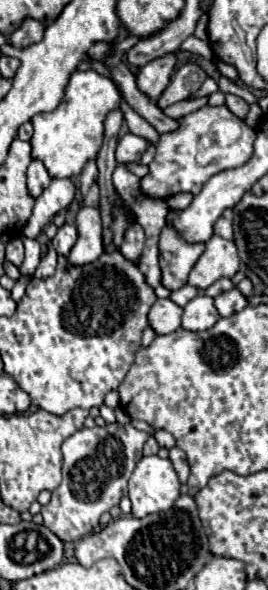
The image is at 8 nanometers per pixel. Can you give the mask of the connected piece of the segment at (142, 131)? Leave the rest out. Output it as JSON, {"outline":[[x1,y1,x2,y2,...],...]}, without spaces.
{"outline":[[123,97,120,109,123,112,124,119,126,119,131,133,146,138,151,143,154,143,155,146,158,145,159,133,154,129,154,127,132,110]]}

